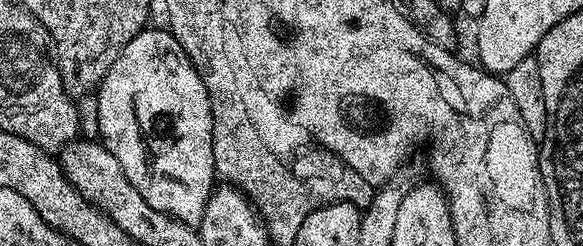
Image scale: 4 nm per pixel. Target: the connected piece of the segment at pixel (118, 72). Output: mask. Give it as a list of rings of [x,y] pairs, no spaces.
[[[151,28],[126,42],[122,54],[114,58],[114,66],[110,66],[102,78],[94,96],[100,131],[98,140],[106,150],[110,150],[110,154],[114,154],[114,158],[118,158],[118,166],[122,166],[126,178],[130,178],[130,186],[134,186],[134,190],[154,206],[154,210],[164,212],[183,224],[196,226],[218,180],[214,166],[210,94],[186,50],[182,50],[171,32]]]

